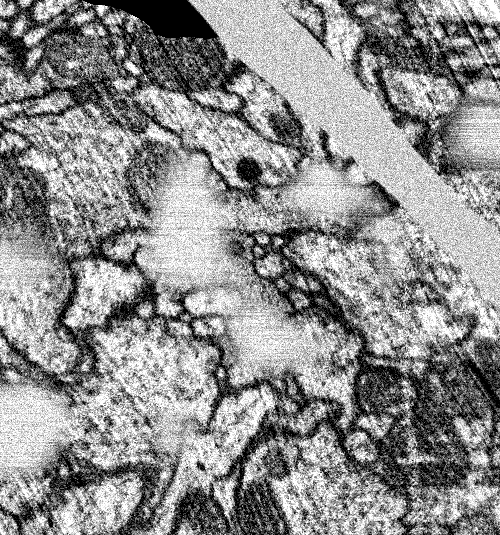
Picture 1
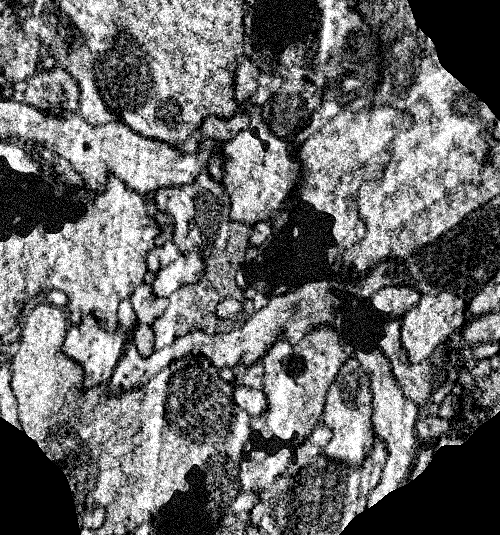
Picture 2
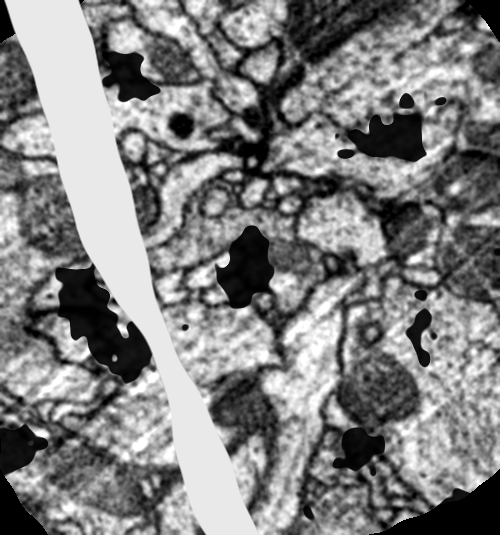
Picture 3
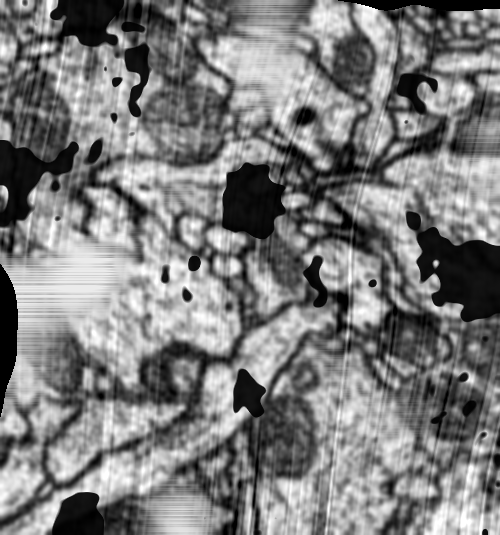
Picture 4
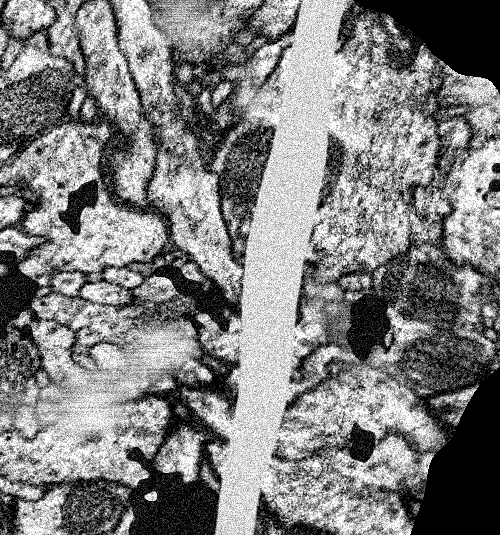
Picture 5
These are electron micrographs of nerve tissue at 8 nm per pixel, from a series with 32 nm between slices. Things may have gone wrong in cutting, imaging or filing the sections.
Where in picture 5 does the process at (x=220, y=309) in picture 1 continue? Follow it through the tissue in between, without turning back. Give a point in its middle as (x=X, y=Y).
(x=107, y=293)

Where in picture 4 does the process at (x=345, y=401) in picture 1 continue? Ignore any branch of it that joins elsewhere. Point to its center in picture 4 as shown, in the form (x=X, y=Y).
(x=350, y=273)

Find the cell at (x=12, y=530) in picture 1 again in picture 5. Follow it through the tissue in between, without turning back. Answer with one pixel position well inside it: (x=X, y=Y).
(x=26, y=13)

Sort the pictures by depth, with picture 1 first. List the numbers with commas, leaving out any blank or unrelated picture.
1, 2, 3, 4, 5

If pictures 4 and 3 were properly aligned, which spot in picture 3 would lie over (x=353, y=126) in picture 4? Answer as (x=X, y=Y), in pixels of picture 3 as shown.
(x=220, y=104)

